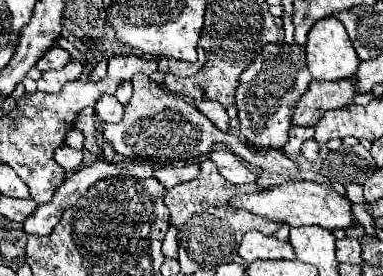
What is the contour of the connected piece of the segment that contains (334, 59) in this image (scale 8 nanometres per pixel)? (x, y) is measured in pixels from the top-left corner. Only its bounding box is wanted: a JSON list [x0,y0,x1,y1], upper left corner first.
[305,17,359,81]

